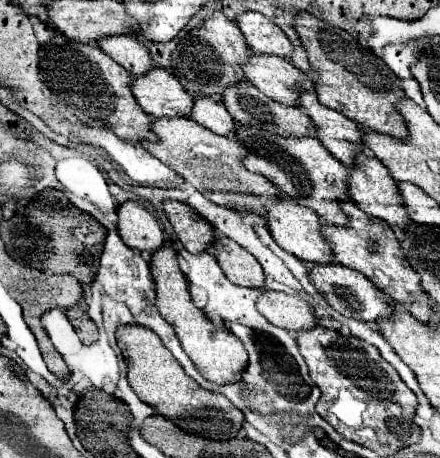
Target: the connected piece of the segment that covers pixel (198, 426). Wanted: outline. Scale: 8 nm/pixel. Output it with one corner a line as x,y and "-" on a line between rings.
137,324
119,326
117,344
127,362
129,384
145,404
155,408
161,416
167,416
167,420
177,424
183,432
211,440
231,440
237,436
245,420
243,412
223,394
201,390
199,384
185,374
181,364
163,346
161,338
153,330

